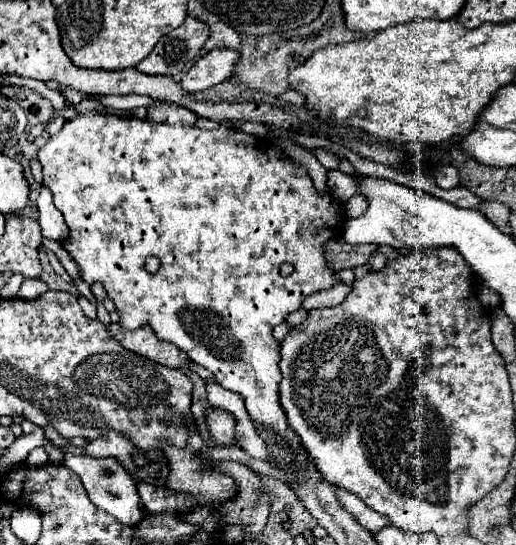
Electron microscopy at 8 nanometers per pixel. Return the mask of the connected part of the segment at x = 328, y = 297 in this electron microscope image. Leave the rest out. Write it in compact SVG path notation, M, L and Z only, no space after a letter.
M338 283L332 289L318 291L318 293L312 293L310 297L306 297L306 301L302 303L302 309L310 311L310 309L316 309L316 307L334 307L334 305L342 303L348 293L350 293L350 285Z

